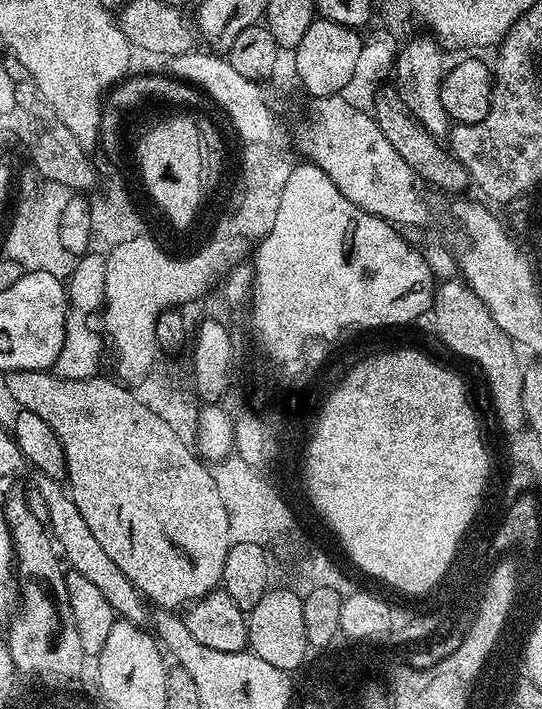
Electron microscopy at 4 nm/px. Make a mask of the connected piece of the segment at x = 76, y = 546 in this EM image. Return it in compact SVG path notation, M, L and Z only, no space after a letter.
M37 475L35 479L34 486L38 490L38 494L42 494L42 499L46 501L46 506L50 509L52 519L50 531L55 543L62 549L62 556L67 567L73 572L85 575L90 582L94 582L94 586L98 586L98 590L102 590L106 602L110 602L110 606L115 610L119 619L129 620L132 624L141 626L147 625L149 605L145 598L133 586L130 578L126 578L126 574L122 574L122 570L118 570L118 566L114 566L114 562L107 556L106 550L102 550L102 545L98 543L98 538L94 538L90 526L86 526L86 518L82 518L82 510L78 510L78 506L74 506L65 485L48 476Z

